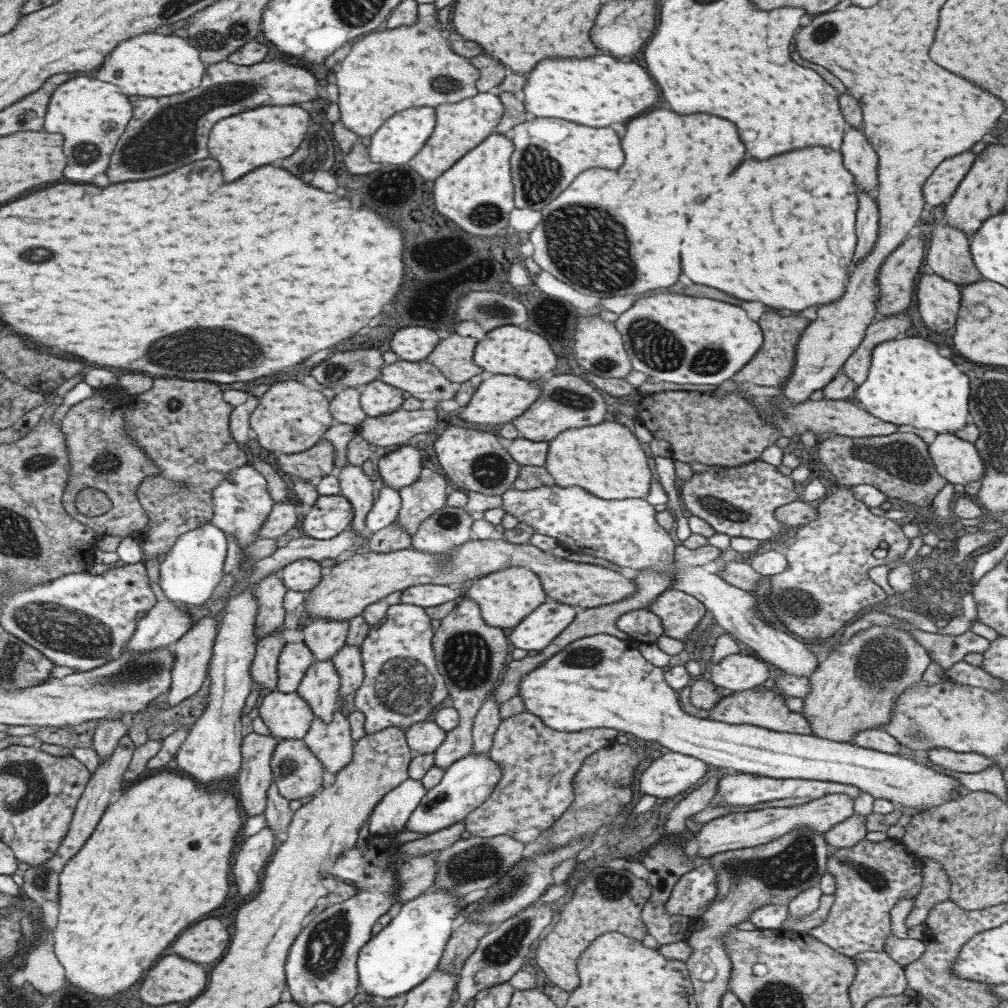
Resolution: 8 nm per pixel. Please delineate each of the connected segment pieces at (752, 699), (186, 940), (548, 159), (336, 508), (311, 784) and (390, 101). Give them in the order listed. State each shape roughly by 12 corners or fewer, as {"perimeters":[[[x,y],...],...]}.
{"perimeters":[[[763,685],[733,691],[707,718],[811,735],[804,716]],[[215,918],[183,930],[171,954],[197,964],[221,958],[227,927]],[[512,127],[513,206],[539,210],[587,168],[623,162],[611,128]],[[340,494],[318,496],[302,518],[309,538],[348,528],[352,506]],[[277,739],[270,771],[289,801],[315,795],[324,768],[303,740]],[[433,3],[374,30],[333,73],[343,127],[478,93]]]}

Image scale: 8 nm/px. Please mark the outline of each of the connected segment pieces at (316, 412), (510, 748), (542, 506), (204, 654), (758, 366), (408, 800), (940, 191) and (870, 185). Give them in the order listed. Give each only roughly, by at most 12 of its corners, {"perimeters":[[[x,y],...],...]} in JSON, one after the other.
{"perimeters":[[[273,383],[248,418],[271,453],[304,451],[335,424],[329,399]],[[527,711],[498,724],[501,777],[470,836],[529,842],[573,800],[610,728],[559,732]],[[509,488],[500,508],[569,553],[673,572],[645,499]],[[202,617],[166,649],[170,707],[207,676],[218,623]],[[763,312],[755,355],[730,379],[781,386],[791,373],[802,313]],[[407,778],[373,807],[374,836],[394,836],[426,793]],[[973,154],[943,160],[921,185],[925,208],[947,203]],[[849,128],[839,152],[856,192],[875,202],[877,156]]]}

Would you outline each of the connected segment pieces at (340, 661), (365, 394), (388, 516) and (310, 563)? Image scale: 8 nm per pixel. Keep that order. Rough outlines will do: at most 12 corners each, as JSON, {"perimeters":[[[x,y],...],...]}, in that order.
{"perimeters":[[[344,644],[331,662],[338,696],[360,687],[364,675],[358,647]],[[375,379],[361,390],[365,416],[399,410],[403,391]],[[385,485],[365,516],[372,533],[393,523],[398,489]],[[297,559],[279,570],[286,590],[305,594],[319,583],[318,562]]]}

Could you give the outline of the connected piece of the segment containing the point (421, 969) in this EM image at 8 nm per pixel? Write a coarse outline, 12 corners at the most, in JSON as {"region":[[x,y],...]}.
{"region":[[429,886],[356,958],[363,997],[436,970],[463,906]]}

